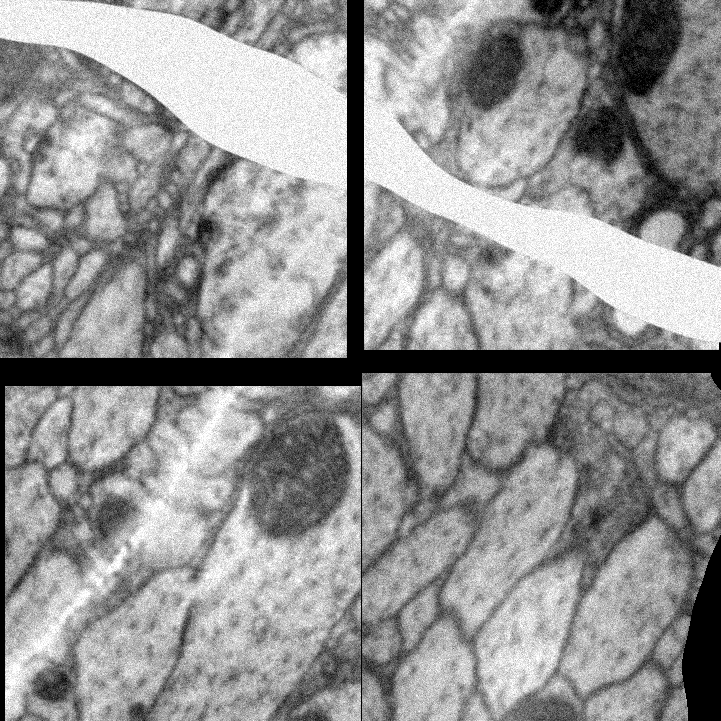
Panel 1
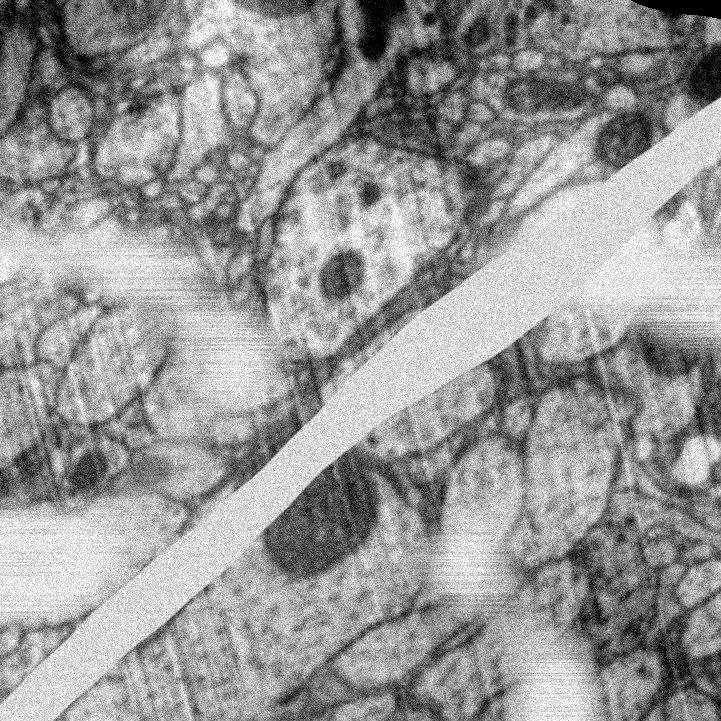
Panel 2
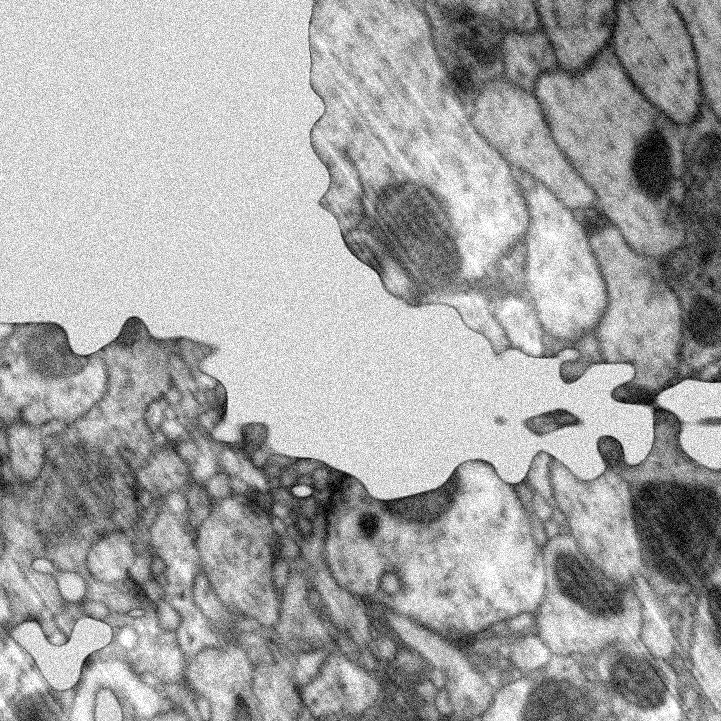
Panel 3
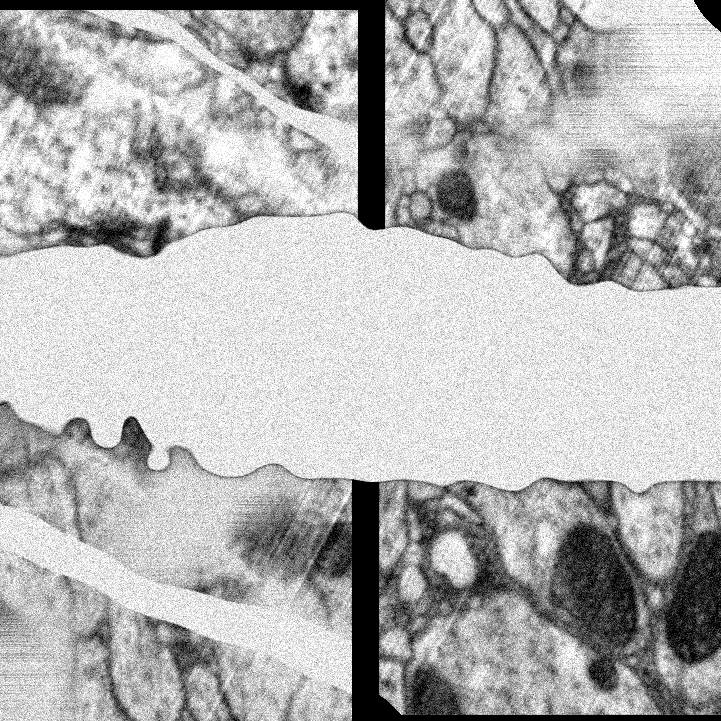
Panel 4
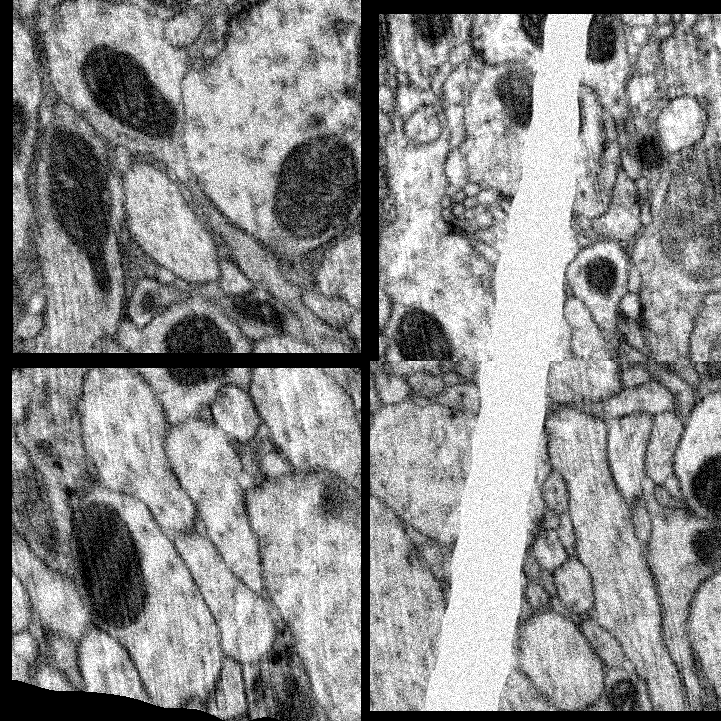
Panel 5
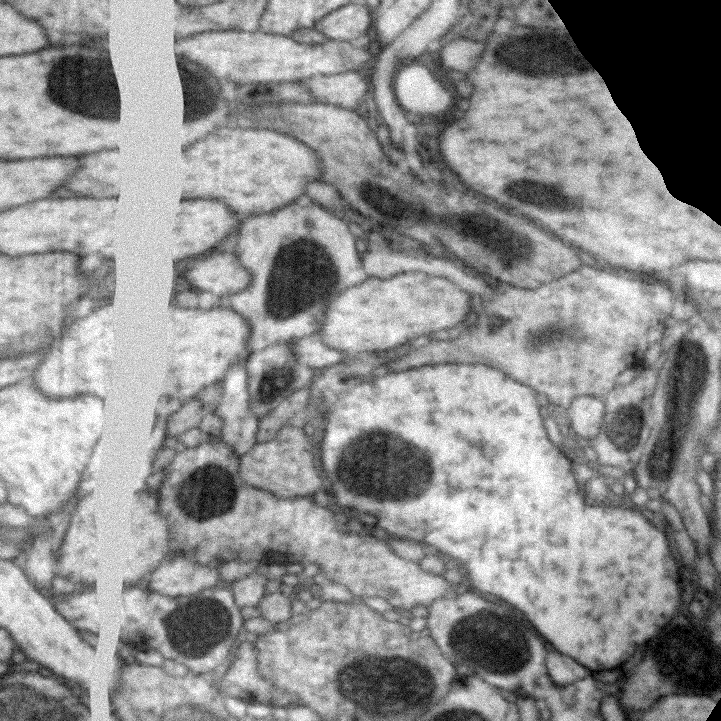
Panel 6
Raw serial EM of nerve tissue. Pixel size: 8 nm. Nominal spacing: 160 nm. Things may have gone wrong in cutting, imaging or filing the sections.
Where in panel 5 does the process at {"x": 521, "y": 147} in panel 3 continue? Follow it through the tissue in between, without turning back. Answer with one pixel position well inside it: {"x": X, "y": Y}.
{"x": 244, "y": 622}

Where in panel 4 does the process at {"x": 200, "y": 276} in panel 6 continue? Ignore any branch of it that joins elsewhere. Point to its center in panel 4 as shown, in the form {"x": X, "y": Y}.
{"x": 204, "y": 696}

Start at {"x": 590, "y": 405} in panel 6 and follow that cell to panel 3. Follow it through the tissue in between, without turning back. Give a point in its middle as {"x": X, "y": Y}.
{"x": 528, "y": 653}

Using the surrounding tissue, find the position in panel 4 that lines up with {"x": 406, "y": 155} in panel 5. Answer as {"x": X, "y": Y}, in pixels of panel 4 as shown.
{"x": 164, "y": 60}

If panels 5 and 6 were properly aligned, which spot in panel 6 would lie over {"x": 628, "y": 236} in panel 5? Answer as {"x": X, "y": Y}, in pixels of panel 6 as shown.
{"x": 218, "y": 674}

